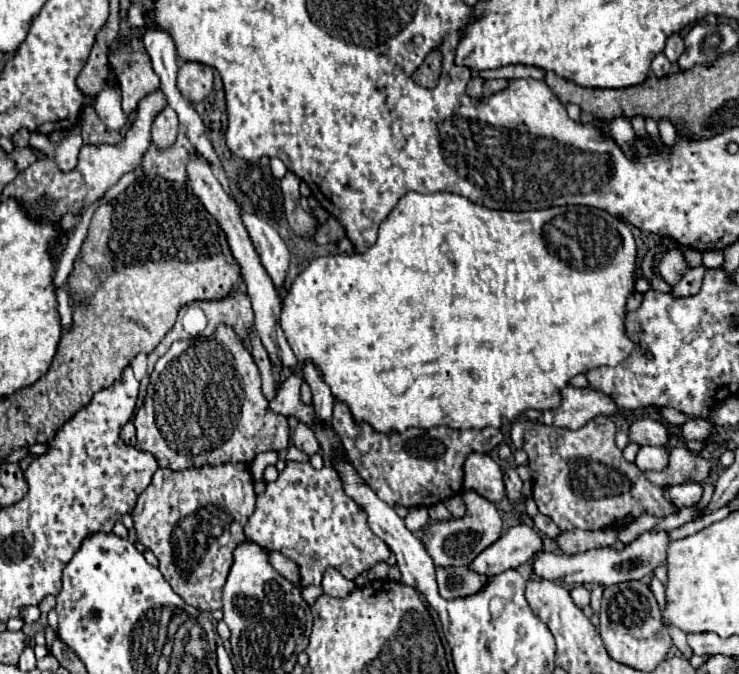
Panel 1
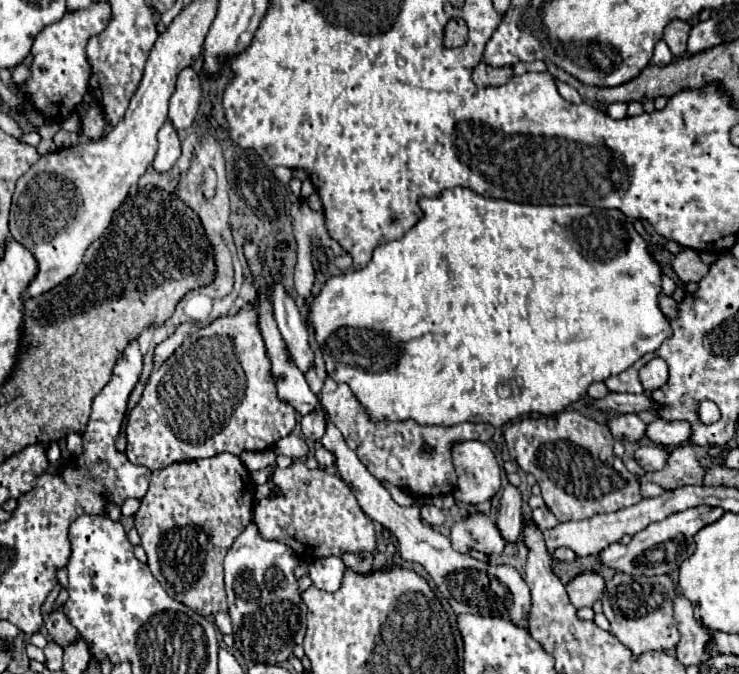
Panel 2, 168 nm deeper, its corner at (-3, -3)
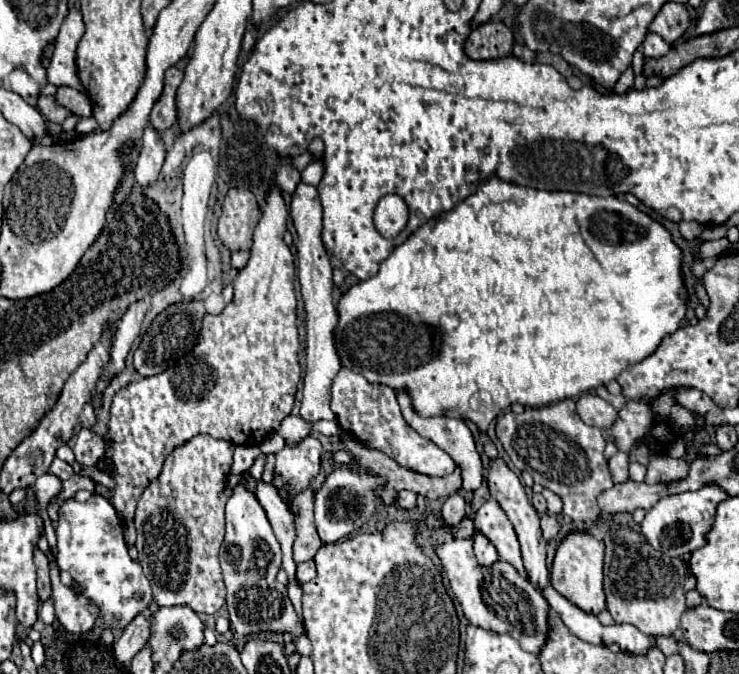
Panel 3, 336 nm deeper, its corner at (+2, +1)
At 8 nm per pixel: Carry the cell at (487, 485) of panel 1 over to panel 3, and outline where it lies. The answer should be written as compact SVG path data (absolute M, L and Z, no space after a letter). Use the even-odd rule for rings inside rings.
M403 392L397 394L397 400L399 400L399 406L401 406L401 412L403 412L403 418L425 438L433 440L441 450L445 450L453 462L457 464L457 468L461 470L461 478L463 478L463 490L477 490L481 484L483 484L483 462L481 462L481 456L477 452L477 446L475 446L475 438L471 434L471 430L467 428L467 424L463 420L455 420L455 418L421 418L413 408L411 408L411 400L407 400L407 396L403 396Z

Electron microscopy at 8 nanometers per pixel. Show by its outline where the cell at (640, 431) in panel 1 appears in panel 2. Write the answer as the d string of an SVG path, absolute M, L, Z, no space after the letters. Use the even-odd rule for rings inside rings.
M618 414L618 416L612 416L606 422L606 426L610 428L614 438L628 440L628 442L642 440L644 438L644 430L646 430L646 424L636 414Z

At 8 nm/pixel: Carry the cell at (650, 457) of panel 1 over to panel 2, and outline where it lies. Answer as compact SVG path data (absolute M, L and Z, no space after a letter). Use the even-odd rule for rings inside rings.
M642 444L636 452L634 452L636 462L646 470L646 472L654 472L660 470L666 460L668 460L668 452L662 446L654 446L654 444Z

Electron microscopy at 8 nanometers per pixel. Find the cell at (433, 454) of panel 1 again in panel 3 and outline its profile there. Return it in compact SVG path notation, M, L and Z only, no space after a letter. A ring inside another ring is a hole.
M341 368L331 384L331 410L337 416L337 422L345 434L363 442L363 446L383 452L393 458L399 466L425 474L425 476L449 476L455 470L455 462L431 440L419 436L403 418L397 396L391 388L377 384L367 384L357 372L347 372Z

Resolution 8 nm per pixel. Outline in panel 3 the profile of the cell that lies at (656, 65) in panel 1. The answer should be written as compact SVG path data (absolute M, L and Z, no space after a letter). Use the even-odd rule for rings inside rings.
M649 34L645 38L645 42L643 42L645 58L661 58L661 56L665 56L669 52L669 48L671 46L661 36L657 36L657 34Z

